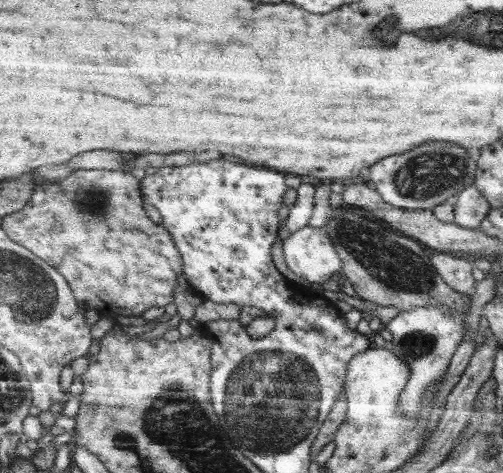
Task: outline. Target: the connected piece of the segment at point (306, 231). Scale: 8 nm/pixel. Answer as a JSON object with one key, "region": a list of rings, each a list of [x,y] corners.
{"region":[[[305,225],[283,241],[287,268],[320,287],[329,276],[341,270],[341,258],[329,234],[323,228]]]}

